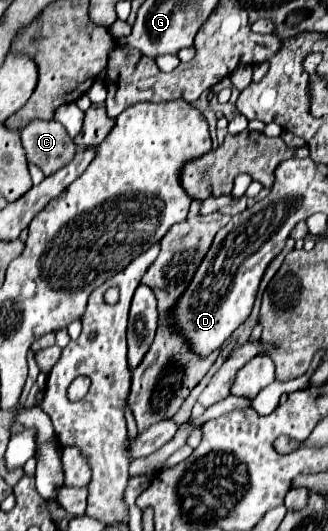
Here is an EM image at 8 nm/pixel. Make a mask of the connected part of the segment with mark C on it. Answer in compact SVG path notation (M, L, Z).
M31 121L21 133L27 161L37 165L47 177L65 167L77 153L73 139L57 121Z

